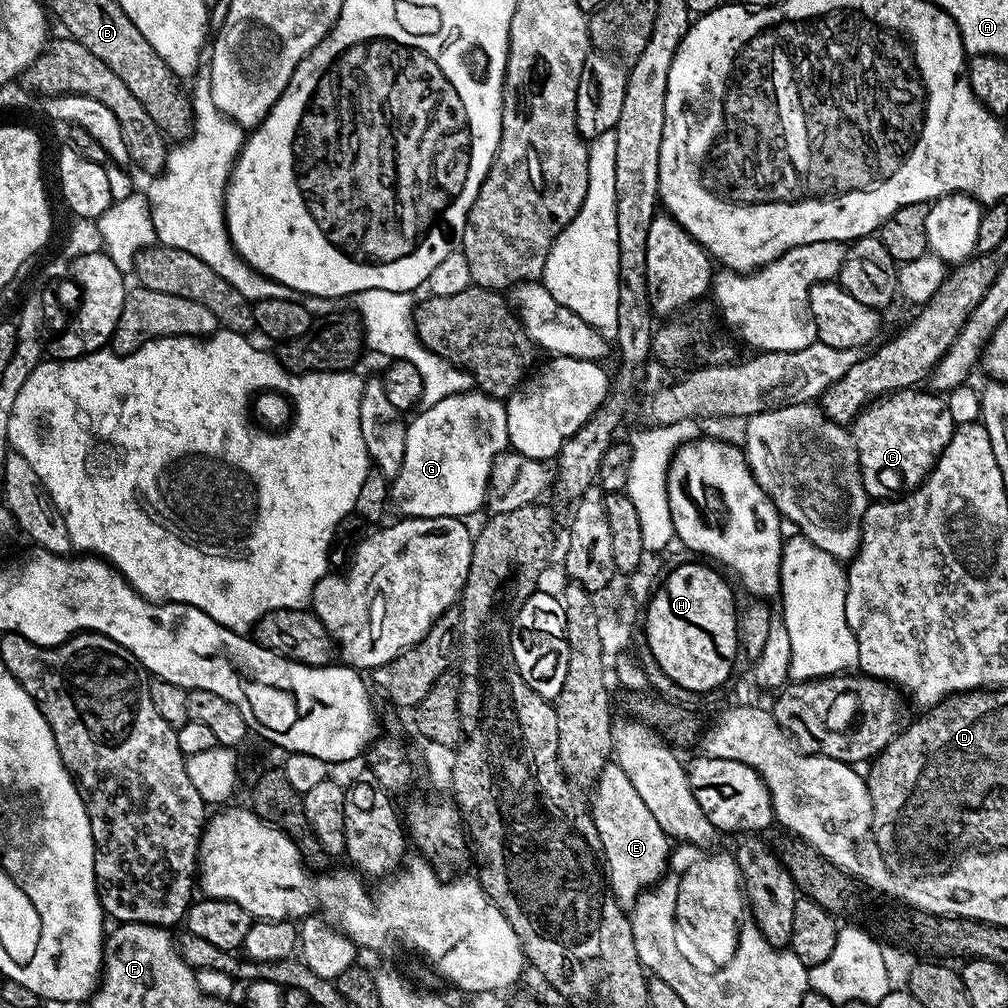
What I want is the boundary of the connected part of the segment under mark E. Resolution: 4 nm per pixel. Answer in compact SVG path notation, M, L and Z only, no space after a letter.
M614 762L608 763L602 770L602 774L594 785L592 800L590 796L590 811L592 821L598 830L598 838L602 838L602 850L604 851L604 863L606 865L606 884L612 889L617 902L628 910L635 905L642 893L649 891L660 883L661 876L668 870L668 857L670 855L670 837L658 826L654 814L642 802L638 790L630 783L630 778Z

